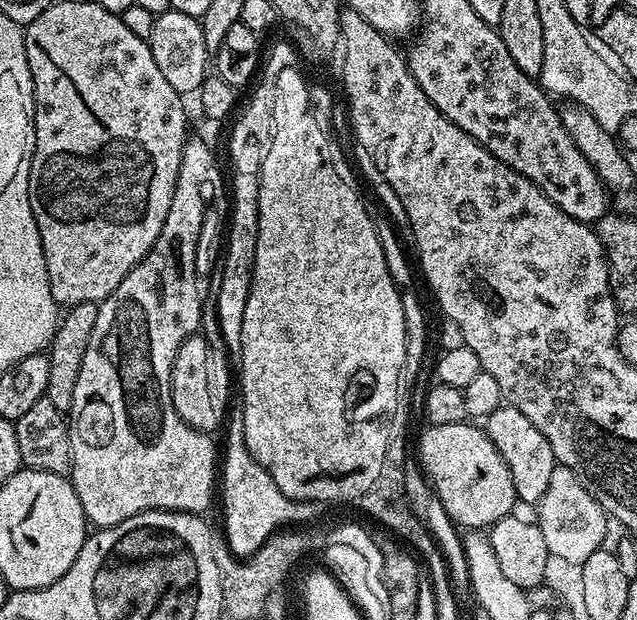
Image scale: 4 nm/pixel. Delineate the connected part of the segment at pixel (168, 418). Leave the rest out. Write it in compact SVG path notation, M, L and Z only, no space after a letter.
M187 139L184 146L184 154L180 158L180 174L176 178L176 190L172 194L172 206L168 206L168 218L164 218L164 230L160 230L160 238L152 246L152 250L131 270L98 304L96 314L96 326L92 326L92 338L88 338L88 350L84 350L84 362L80 362L80 378L76 378L76 390L72 390L72 406L68 413L70 426L70 453L72 454L72 466L70 467L69 481L74 485L76 498L80 498L80 506L84 510L87 521L95 529L111 528L128 518L132 518L141 512L148 510L168 510L169 512L193 512L206 514L210 508L210 499L216 496L216 460L214 464L214 440L213 435L205 432L197 432L192 426L188 426L176 414L176 406L172 402L172 390L170 379L172 378L172 366L176 354L182 343L188 337L199 331L202 320L202 296L198 293L198 239L202 236L202 223L206 220L206 200L202 197L202 187L205 184L218 184L222 180L222 172L214 161L214 152L202 140Z

